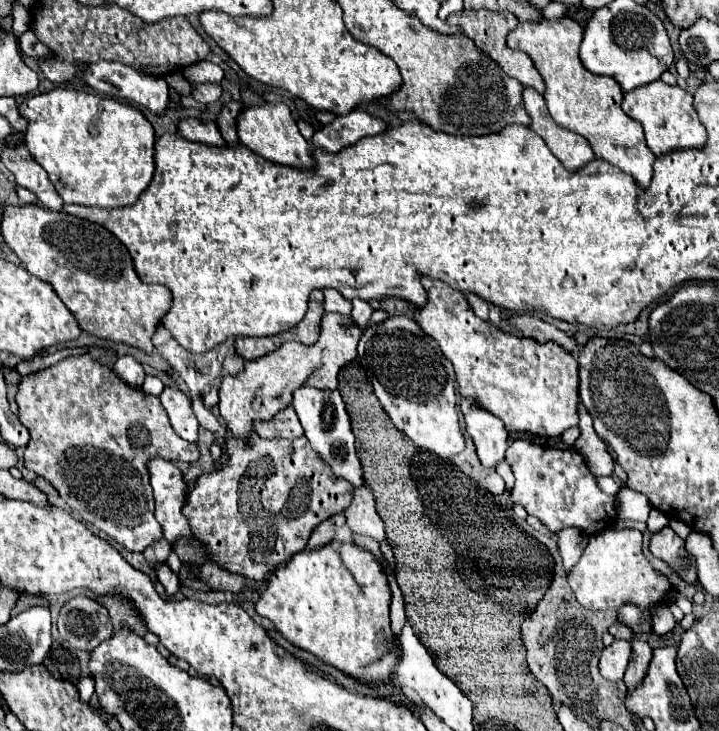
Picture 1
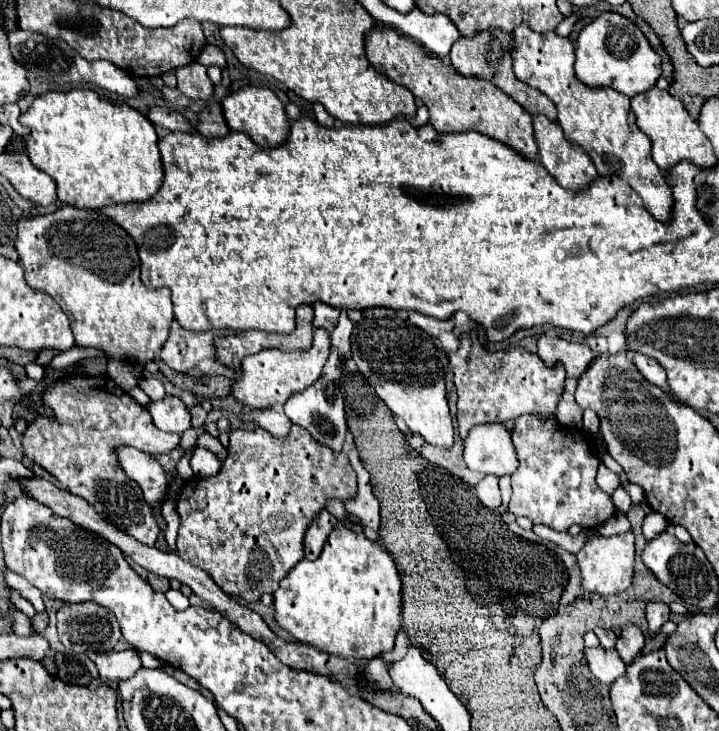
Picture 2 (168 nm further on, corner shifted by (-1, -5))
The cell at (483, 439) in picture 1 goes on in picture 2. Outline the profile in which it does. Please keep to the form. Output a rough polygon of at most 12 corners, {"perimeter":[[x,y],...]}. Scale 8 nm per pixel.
{"perimeter":[[474,427],[464,443],[468,469],[512,475],[518,457],[510,431]]}

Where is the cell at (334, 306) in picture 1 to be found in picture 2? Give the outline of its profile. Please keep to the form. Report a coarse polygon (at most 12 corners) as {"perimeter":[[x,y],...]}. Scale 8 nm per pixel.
{"perimeter":[[314,303],[316,329],[334,331],[340,311],[326,305]]}

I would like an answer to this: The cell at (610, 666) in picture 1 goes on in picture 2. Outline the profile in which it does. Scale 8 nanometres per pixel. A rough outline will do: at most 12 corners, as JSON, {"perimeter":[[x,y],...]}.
{"perimeter":[[586,647],[592,675],[604,685],[624,675],[616,649]]}

